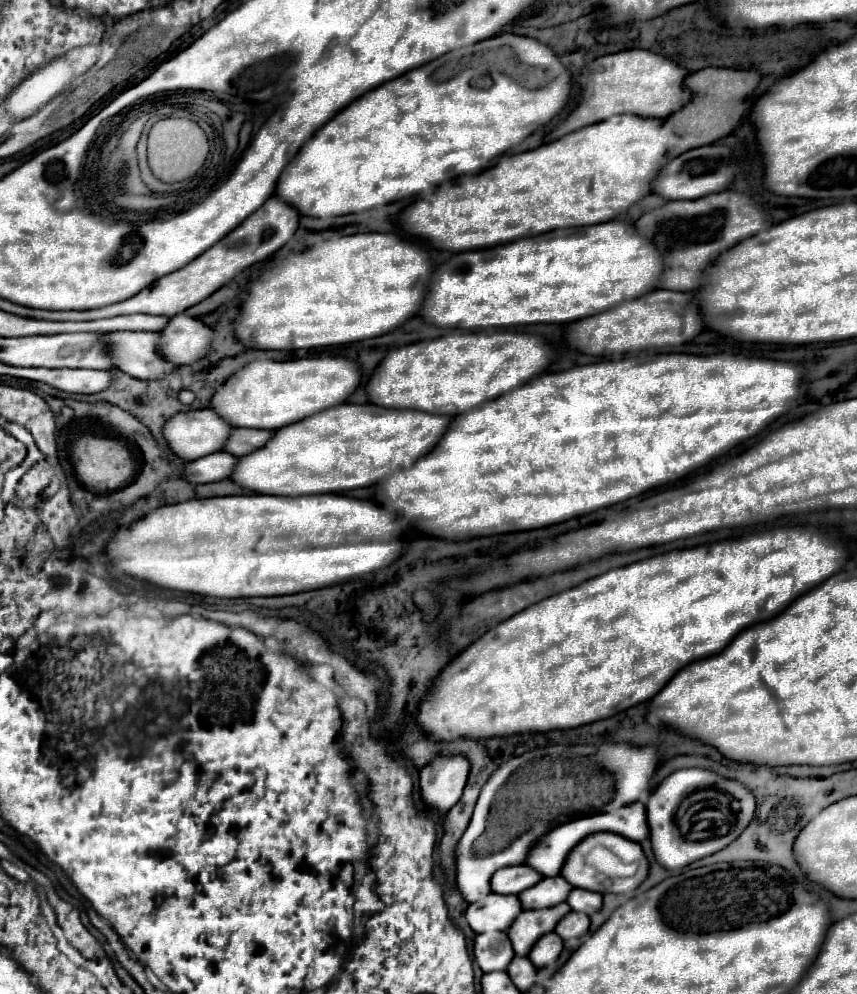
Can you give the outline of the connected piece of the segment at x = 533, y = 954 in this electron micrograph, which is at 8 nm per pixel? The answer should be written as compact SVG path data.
M550 932L550 934L544 934L544 936L532 946L528 958L534 962L536 968L544 968L544 966L556 962L560 950L562 950L562 940L558 938L558 934Z

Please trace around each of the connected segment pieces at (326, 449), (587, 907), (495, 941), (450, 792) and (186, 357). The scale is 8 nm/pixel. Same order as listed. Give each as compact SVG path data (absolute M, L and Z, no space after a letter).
M374 404L334 406L334 410L322 410L322 414L306 418L306 422L294 422L294 426L282 426L282 430L276 430L274 438L270 438L262 450L254 450L254 454L238 458L238 470L234 470L230 480L250 492L272 496L342 494L354 488L366 488L382 480L386 474L414 464L420 456L430 452L446 432L448 422L448 416L418 410L392 410Z
M572 888L566 902L570 904L572 910L576 912L584 912L584 914L594 914L600 910L602 906L602 894L594 894L590 890L582 890L582 888Z
M486 932L478 934L474 940L474 958L482 972L506 970L514 958L514 950L504 932Z
M462 756L434 758L422 772L420 772L420 796L424 804L440 814L446 814L450 806L458 802L462 796L466 778L468 778L470 762Z
M176 314L160 330L162 334L162 358L176 362L176 366L192 364L210 352L212 330L200 320L186 314Z

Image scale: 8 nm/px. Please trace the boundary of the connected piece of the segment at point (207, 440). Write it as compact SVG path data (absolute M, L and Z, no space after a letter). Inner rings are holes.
M188 410L174 414L162 428L170 450L190 462L212 452L220 452L230 436L230 424L214 410Z

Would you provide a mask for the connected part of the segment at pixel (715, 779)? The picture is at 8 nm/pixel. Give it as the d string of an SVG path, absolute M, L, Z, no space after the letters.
M704 768L672 772L658 784L646 804L656 862L668 870L676 870L726 848L750 824L754 804L754 796L740 782L726 780L716 772Z

